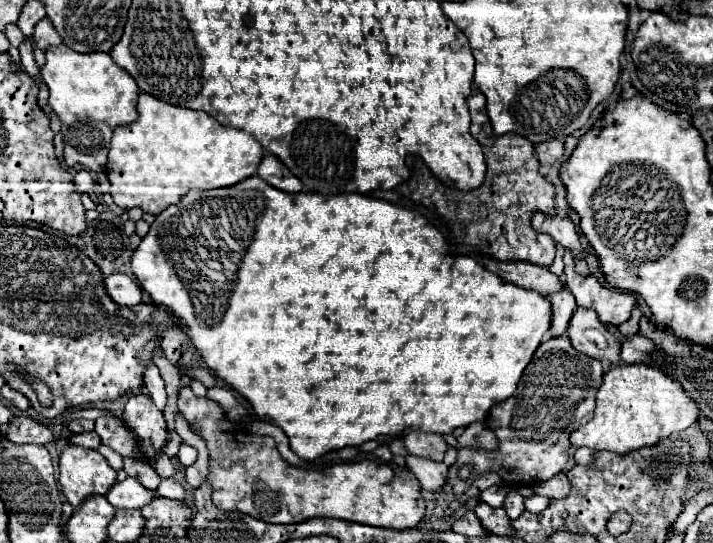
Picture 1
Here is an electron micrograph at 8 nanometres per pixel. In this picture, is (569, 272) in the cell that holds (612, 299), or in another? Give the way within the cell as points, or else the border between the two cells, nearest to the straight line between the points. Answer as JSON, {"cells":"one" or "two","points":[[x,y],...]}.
{"cells":"one","points":[[609,304],[594,290],[579,290]]}

